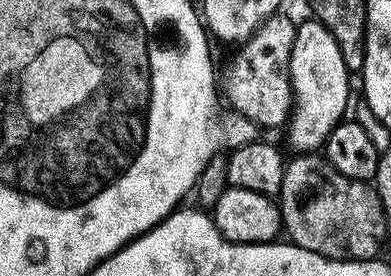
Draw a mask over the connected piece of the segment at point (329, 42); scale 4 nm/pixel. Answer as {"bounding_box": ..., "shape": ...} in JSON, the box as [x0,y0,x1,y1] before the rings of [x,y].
{"bounding_box":[286,20,348,155],"shape":[[[319,20],[300,22],[296,28],[296,43],[288,61],[288,80],[292,85],[292,107],[286,123],[288,142],[297,155],[319,151],[328,141],[330,132],[339,126],[348,106],[348,65],[342,60],[342,52]]]}

